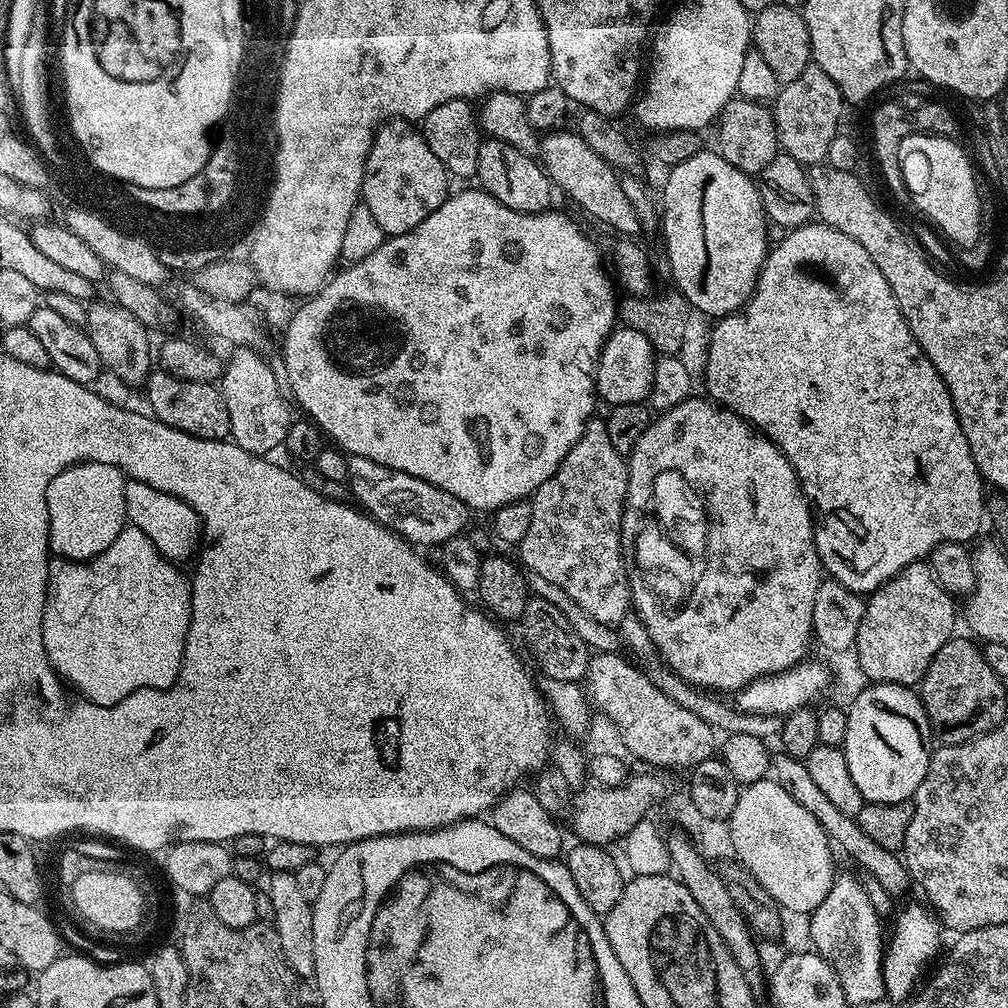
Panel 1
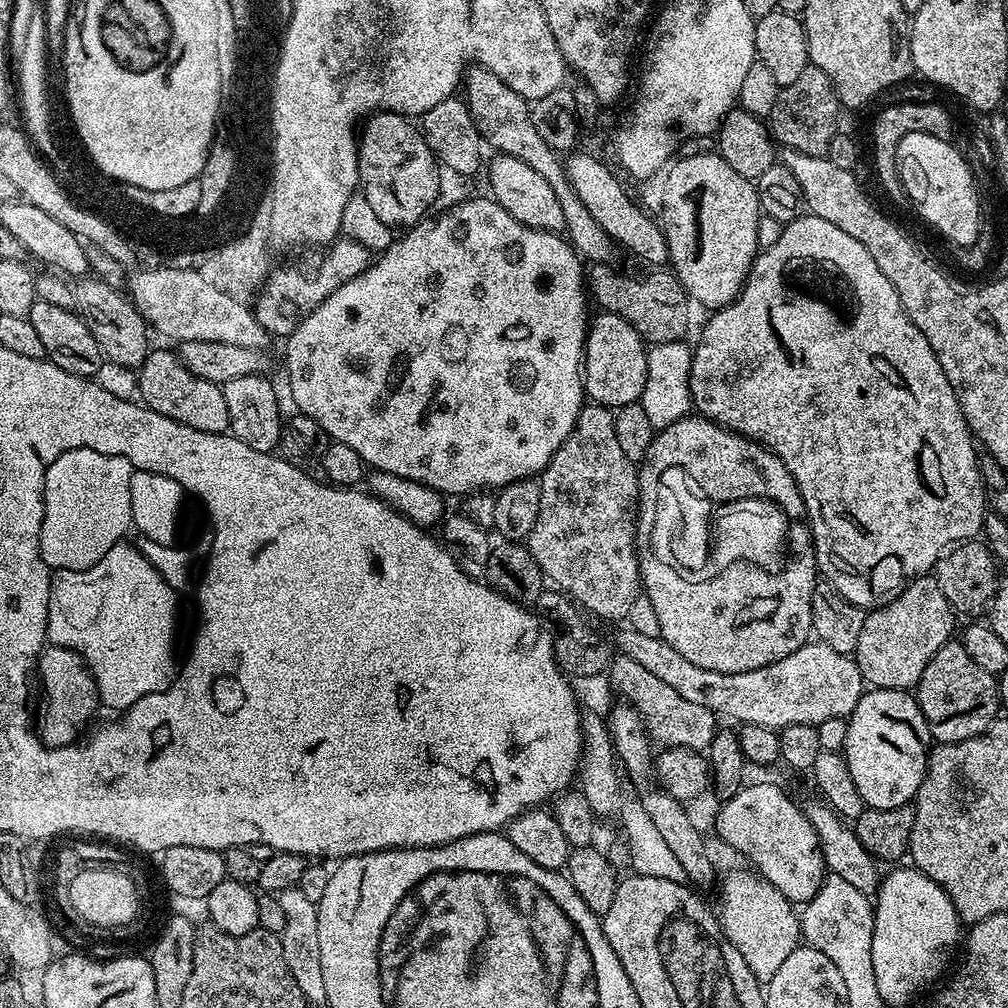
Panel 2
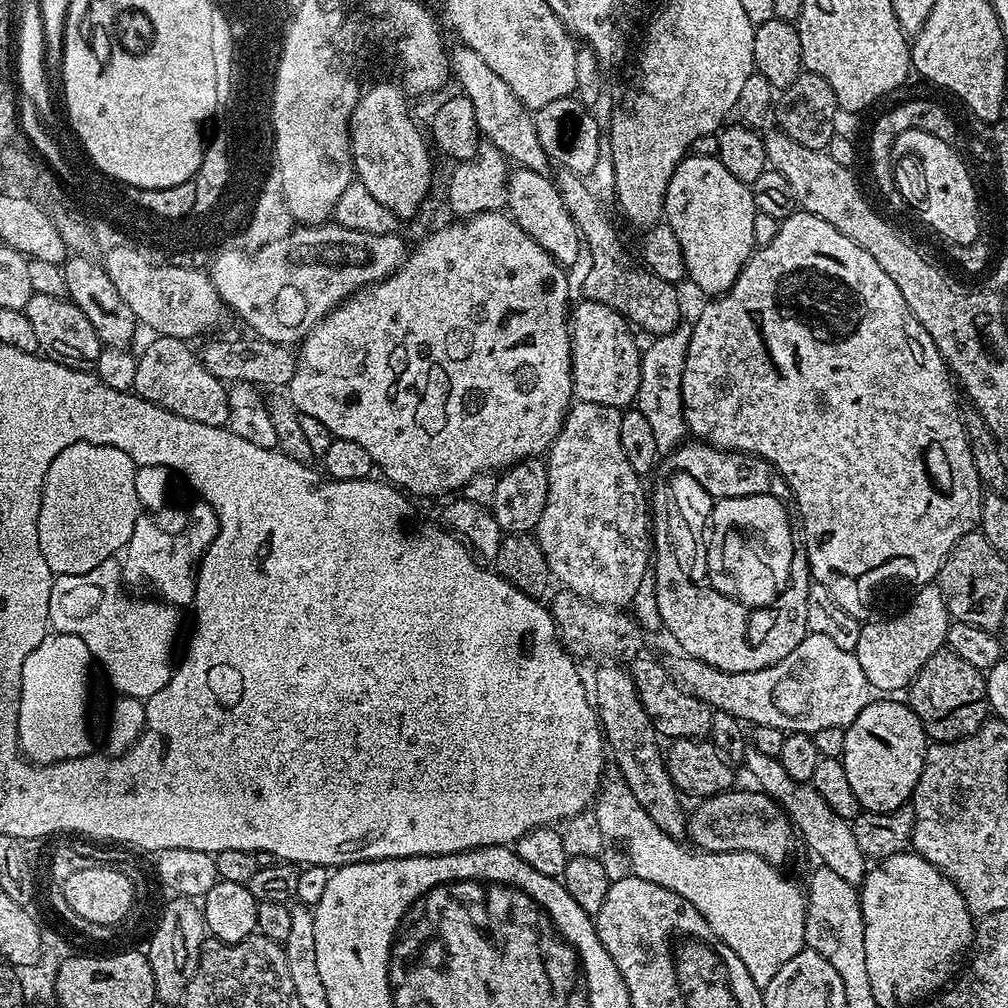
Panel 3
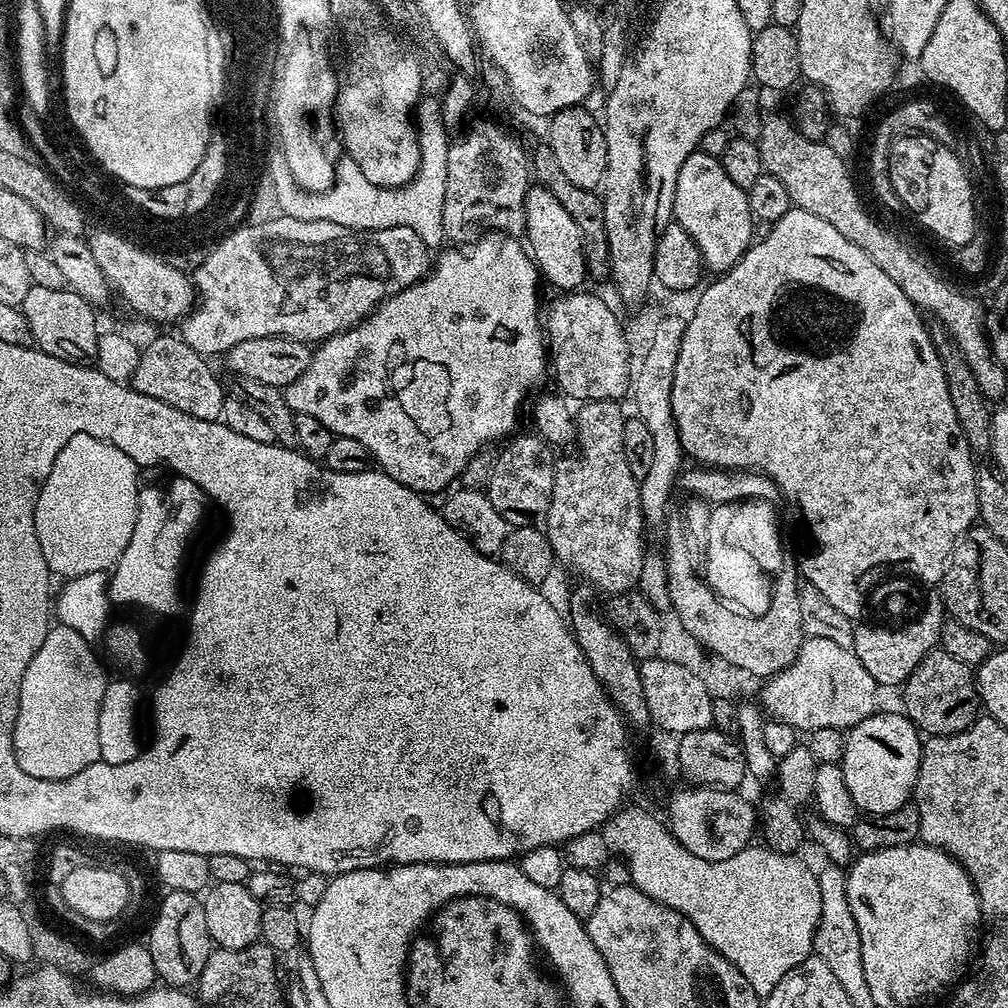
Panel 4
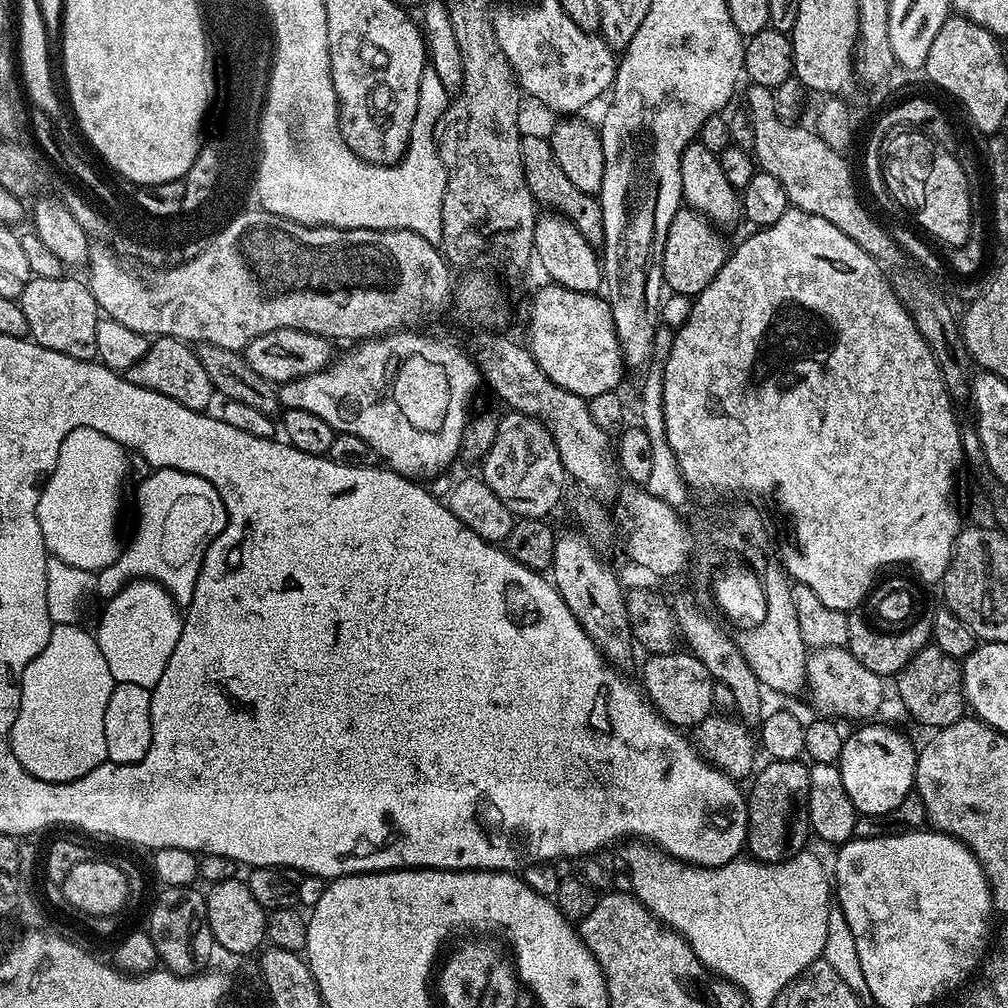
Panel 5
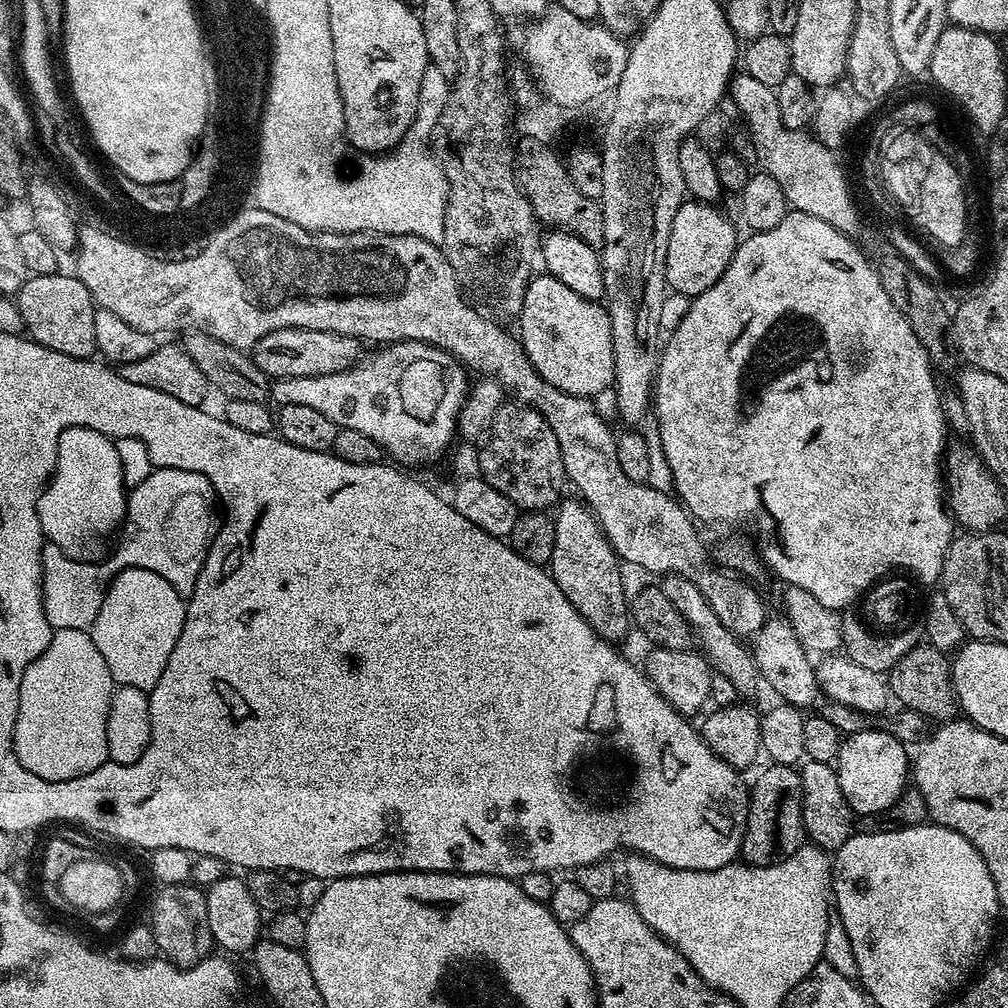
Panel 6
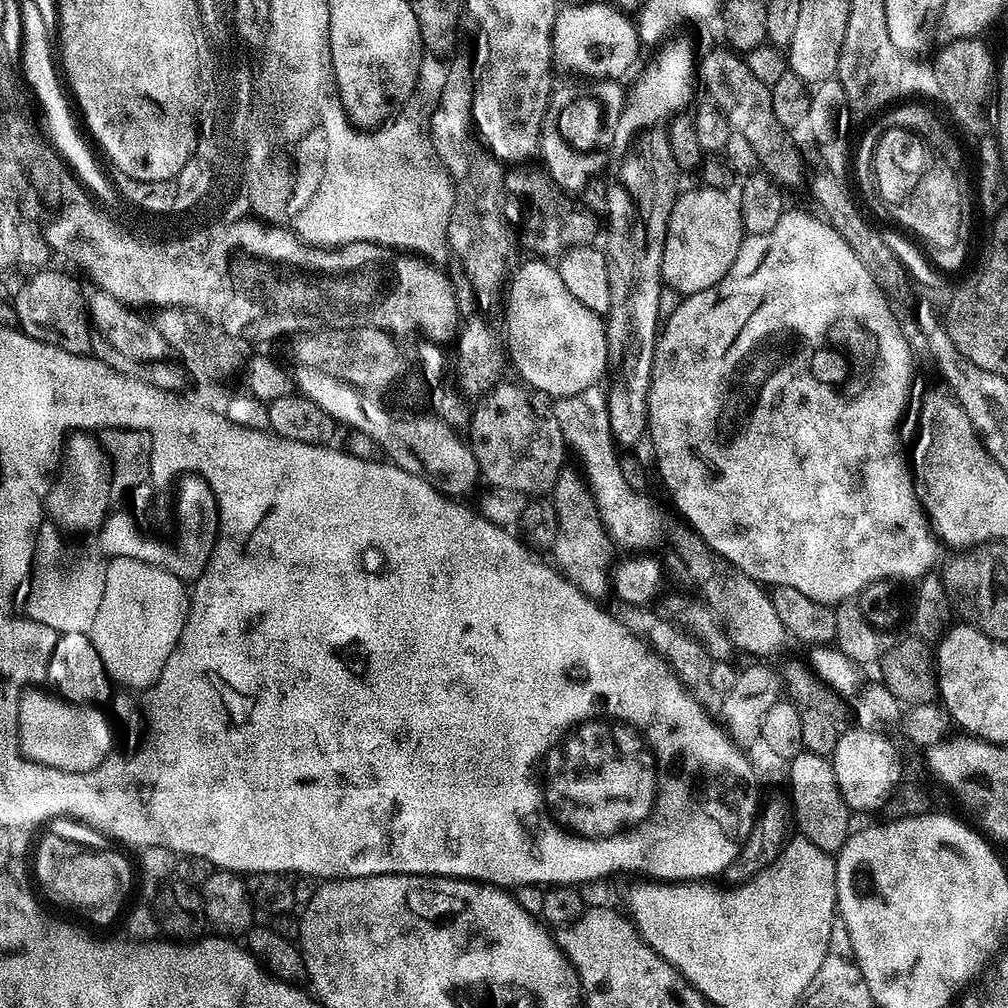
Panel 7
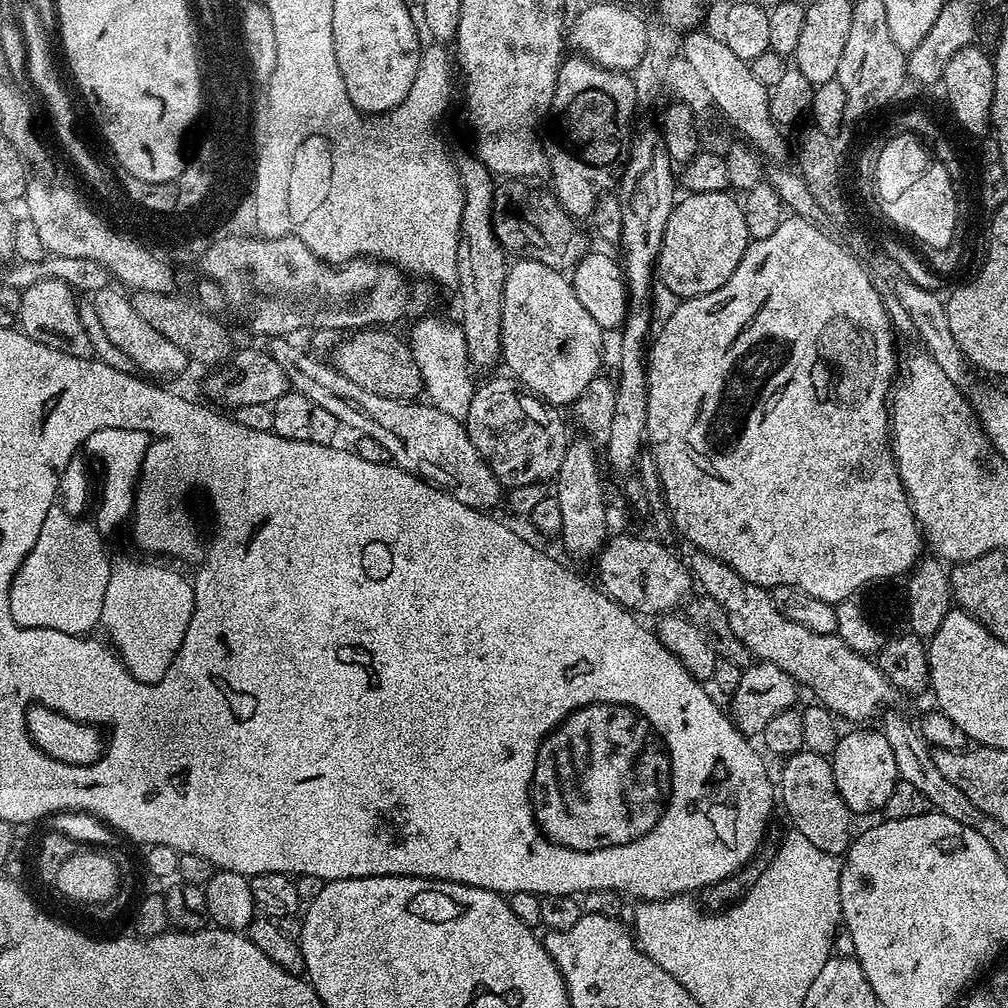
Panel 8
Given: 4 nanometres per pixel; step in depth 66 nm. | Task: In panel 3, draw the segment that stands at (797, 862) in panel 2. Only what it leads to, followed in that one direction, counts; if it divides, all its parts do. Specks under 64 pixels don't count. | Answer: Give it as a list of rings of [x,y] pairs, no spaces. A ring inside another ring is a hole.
[[[729,790],[699,801],[688,816],[687,835],[701,852],[749,852],[780,866],[792,852],[794,827],[787,813],[764,792]]]

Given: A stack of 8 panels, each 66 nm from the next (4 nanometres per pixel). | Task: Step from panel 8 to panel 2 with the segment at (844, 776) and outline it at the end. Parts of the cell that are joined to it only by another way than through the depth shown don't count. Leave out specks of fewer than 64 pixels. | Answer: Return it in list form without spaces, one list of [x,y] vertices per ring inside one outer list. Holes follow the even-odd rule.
[[[872,688],[863,693],[847,721],[848,733],[842,755],[850,766],[850,778],[854,778],[854,786],[858,786],[858,794],[865,805],[870,808],[893,808],[915,801],[924,772],[928,769],[930,751],[928,723],[915,695],[903,688]]]

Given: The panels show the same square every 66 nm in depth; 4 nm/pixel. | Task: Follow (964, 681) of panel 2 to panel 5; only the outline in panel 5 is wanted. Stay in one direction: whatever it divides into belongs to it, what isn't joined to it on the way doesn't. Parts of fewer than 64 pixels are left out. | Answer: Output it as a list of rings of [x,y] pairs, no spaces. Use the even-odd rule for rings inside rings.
[[[929,646],[914,654],[914,658],[895,677],[896,692],[904,708],[928,730],[939,730],[965,719],[964,674],[961,665],[950,654],[942,654],[935,646]]]

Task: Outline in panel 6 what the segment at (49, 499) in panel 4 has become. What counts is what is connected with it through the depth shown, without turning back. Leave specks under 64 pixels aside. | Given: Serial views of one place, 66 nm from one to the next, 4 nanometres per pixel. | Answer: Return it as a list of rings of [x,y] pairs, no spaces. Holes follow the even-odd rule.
[[[67,427],[59,435],[53,475],[36,500],[39,524],[45,539],[76,560],[95,561],[98,554],[95,548],[100,538],[110,535],[114,529],[117,531],[127,515],[124,492],[126,485],[115,441],[90,427]]]

